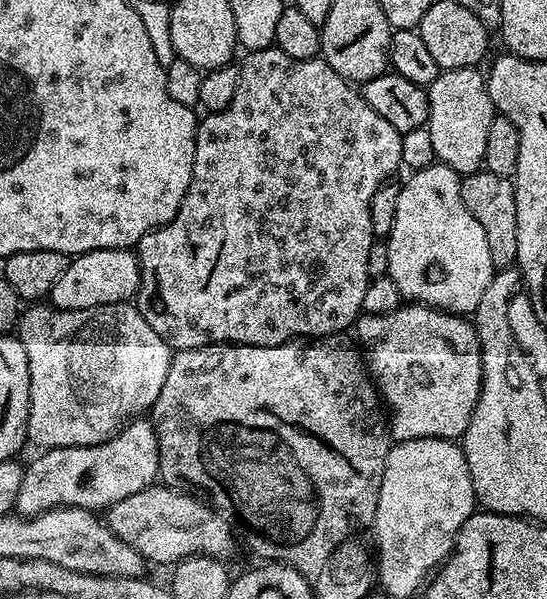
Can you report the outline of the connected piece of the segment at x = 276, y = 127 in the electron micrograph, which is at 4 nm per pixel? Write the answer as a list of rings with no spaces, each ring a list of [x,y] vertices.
[[[276,48],[255,50],[246,53],[244,57],[245,63],[240,63],[239,66],[239,84],[235,88],[235,96],[231,100],[229,107],[225,110],[206,113],[204,115],[206,118],[202,117],[198,121],[197,143],[195,144],[195,156],[193,157],[193,175],[191,176],[191,184],[183,196],[183,204],[179,204],[179,212],[166,226],[160,226],[158,230],[153,230],[150,234],[143,235],[135,247],[137,263],[141,269],[141,283],[137,288],[137,297],[135,299],[137,311],[141,313],[143,320],[147,320],[147,324],[151,324],[151,328],[155,328],[155,332],[159,332],[161,339],[174,351],[194,350],[200,346],[211,346],[214,344],[278,346],[284,342],[307,338],[324,338],[327,334],[339,334],[348,331],[348,326],[350,329],[362,313],[363,292],[367,292],[369,287],[370,276],[367,272],[367,252],[371,252],[371,248],[375,244],[375,237],[371,228],[369,201],[371,196],[375,196],[375,192],[383,183],[390,181],[394,177],[393,173],[399,170],[401,166],[402,134],[395,128],[391,128],[391,124],[387,124],[387,120],[383,120],[383,116],[379,116],[379,112],[375,112],[375,108],[371,108],[371,104],[367,104],[367,100],[361,95],[360,89],[354,83],[348,82],[343,76],[339,76],[339,72],[335,72],[335,68],[331,68],[331,64],[327,64],[324,58],[318,56],[308,58],[307,60],[295,60]]]

